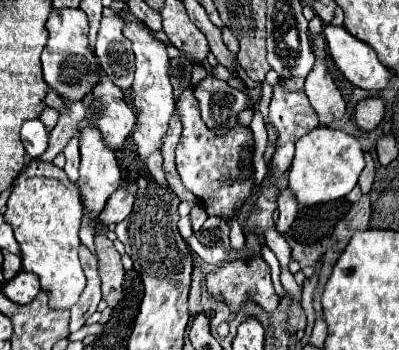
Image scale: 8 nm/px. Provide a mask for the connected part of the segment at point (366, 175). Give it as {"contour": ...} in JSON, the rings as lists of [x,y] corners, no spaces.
{"contour":[[[364,152],[364,154],[366,154],[366,168],[362,170],[358,184],[362,186],[362,192],[368,194],[372,188],[372,156],[370,156],[370,152]]]}

